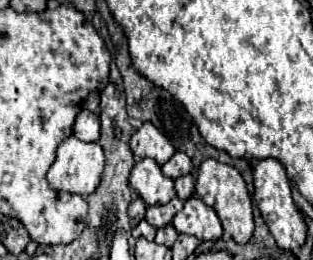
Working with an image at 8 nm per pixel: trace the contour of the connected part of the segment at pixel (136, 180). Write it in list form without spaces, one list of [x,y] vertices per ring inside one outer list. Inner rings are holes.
[[[155,159],[137,161],[131,169],[129,185],[141,195],[147,205],[163,205],[177,195],[173,189],[173,179],[163,175]]]

